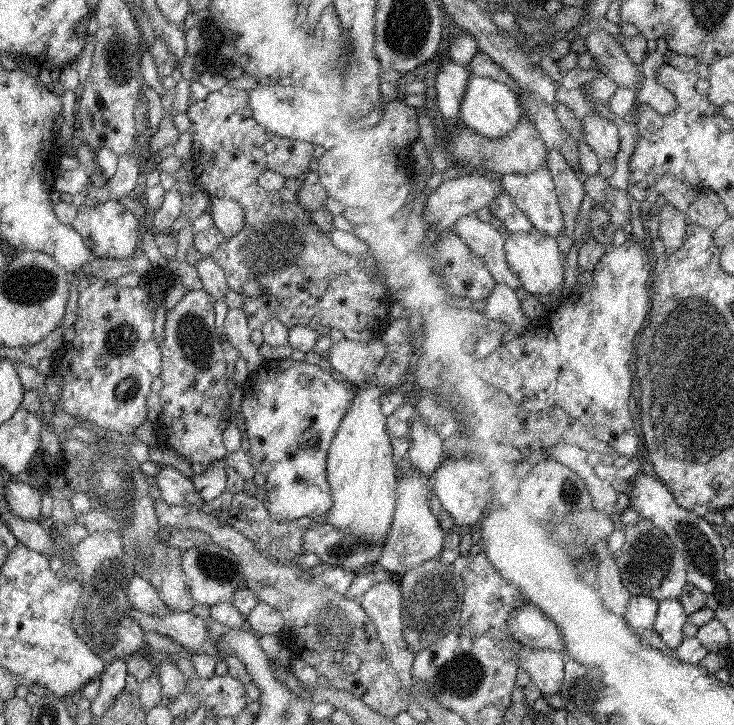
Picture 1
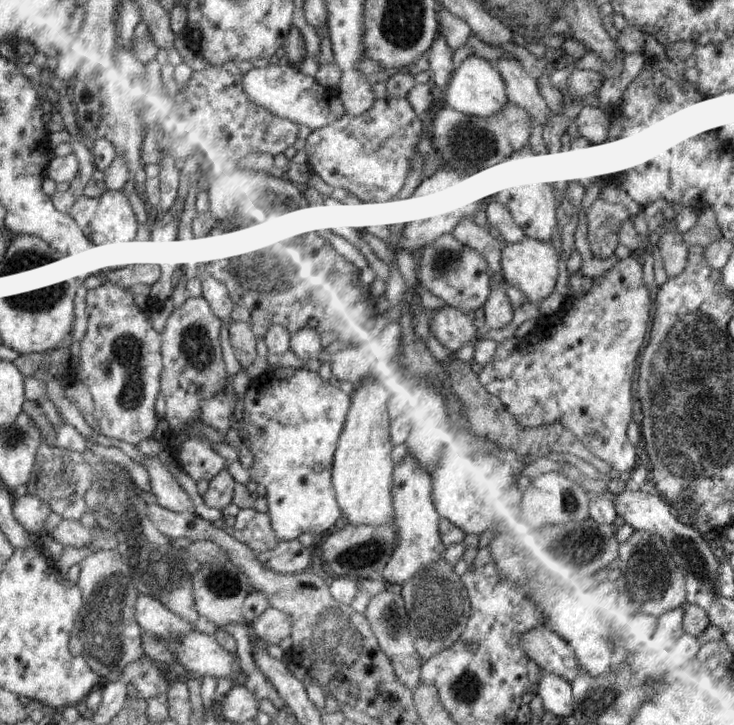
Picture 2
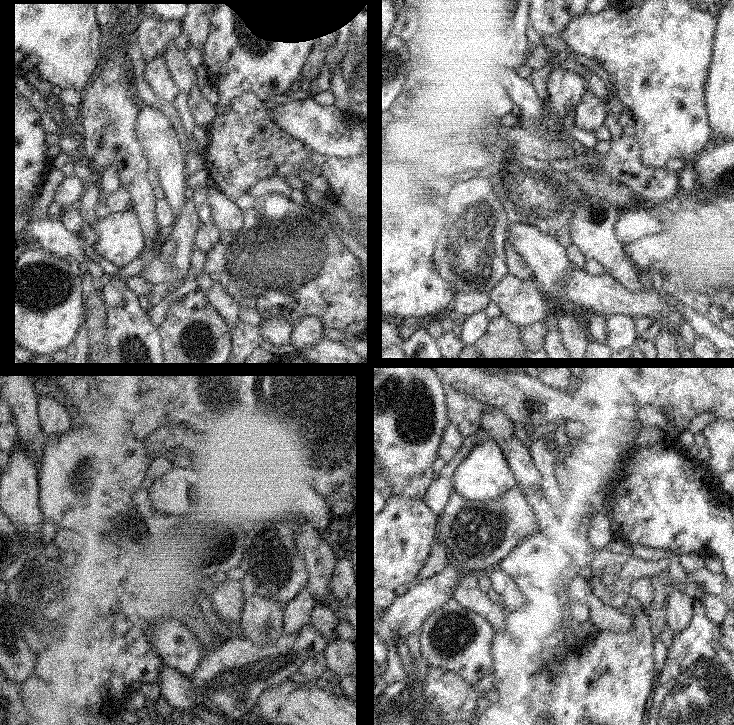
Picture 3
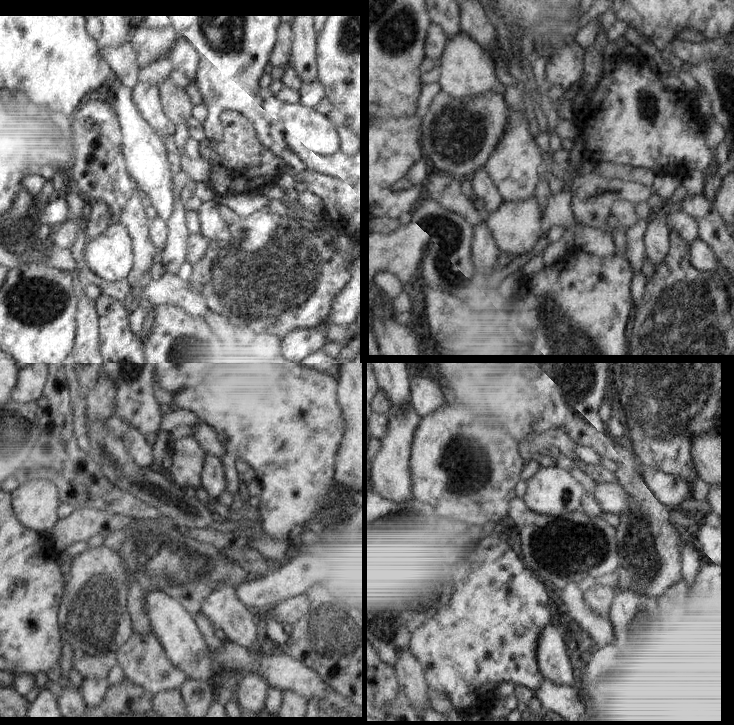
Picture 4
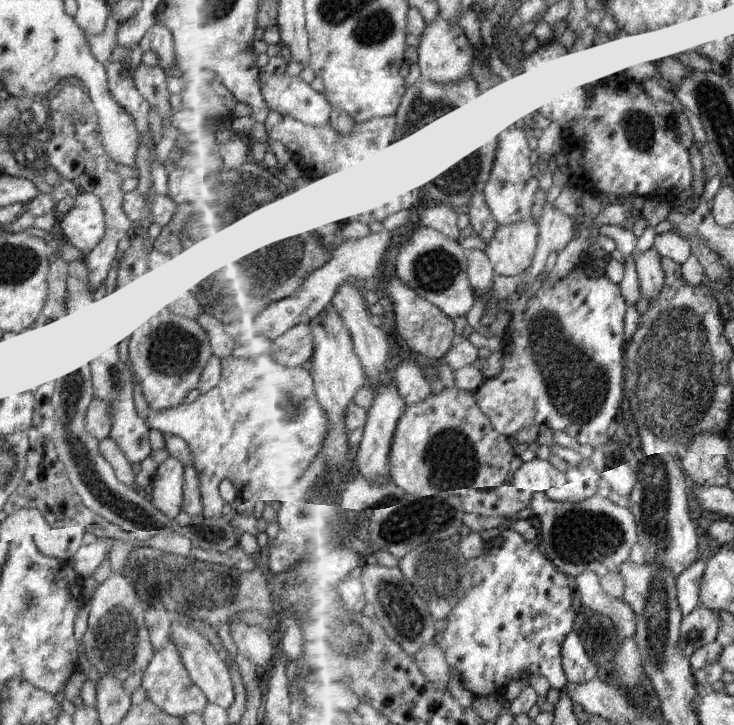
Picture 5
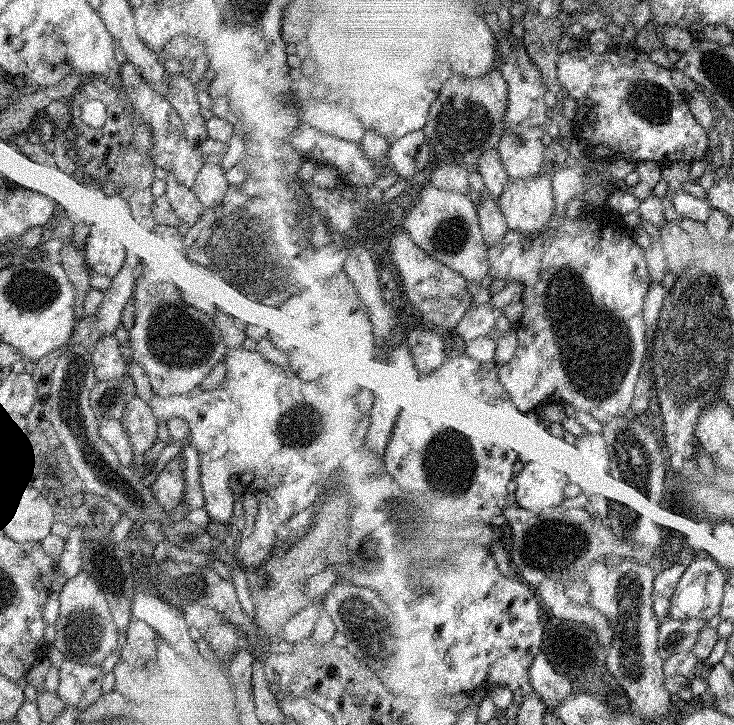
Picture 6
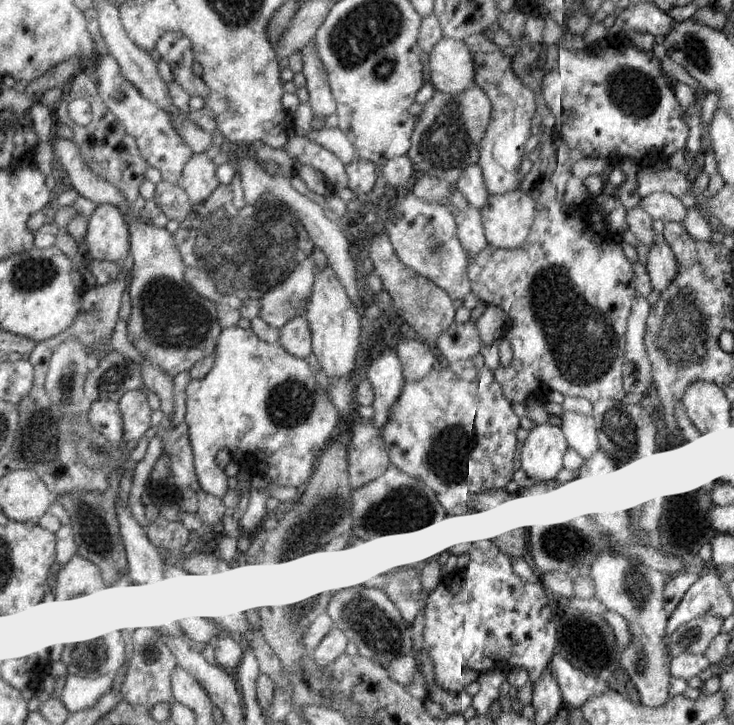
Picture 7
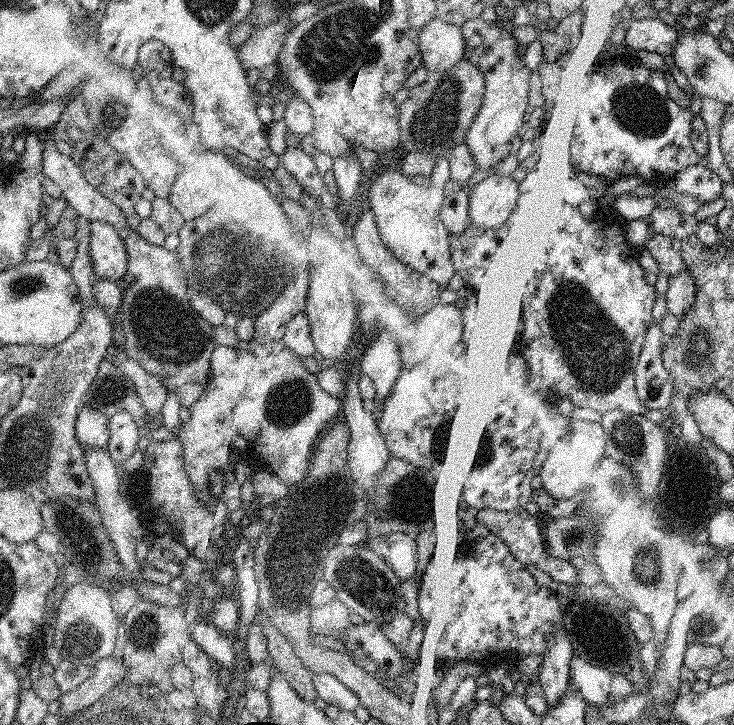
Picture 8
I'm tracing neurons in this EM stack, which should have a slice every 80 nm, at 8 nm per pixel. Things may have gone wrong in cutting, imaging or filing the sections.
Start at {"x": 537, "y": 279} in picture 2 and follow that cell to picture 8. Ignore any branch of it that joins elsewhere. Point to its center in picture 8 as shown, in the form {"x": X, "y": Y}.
{"x": 492, "y": 201}

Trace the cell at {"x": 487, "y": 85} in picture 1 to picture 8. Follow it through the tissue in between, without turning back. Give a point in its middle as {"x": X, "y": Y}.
{"x": 442, "y": 46}

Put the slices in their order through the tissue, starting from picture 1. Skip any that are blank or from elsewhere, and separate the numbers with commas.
1, 2, 3, 4, 5, 6, 7, 8

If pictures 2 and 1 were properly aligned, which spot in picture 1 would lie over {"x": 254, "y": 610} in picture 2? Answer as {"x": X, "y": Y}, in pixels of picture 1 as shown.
{"x": 249, "y": 602}

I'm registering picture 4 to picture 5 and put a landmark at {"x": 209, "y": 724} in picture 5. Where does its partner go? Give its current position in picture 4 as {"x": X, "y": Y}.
{"x": 188, "y": 700}

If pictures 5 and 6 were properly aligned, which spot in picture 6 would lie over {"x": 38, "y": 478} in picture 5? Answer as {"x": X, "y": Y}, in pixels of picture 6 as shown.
{"x": 41, "y": 458}

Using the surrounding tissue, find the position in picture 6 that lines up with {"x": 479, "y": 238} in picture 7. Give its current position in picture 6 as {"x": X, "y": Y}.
{"x": 493, "y": 217}

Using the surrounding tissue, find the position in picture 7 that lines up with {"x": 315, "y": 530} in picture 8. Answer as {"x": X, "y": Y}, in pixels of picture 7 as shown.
{"x": 310, "y": 533}

